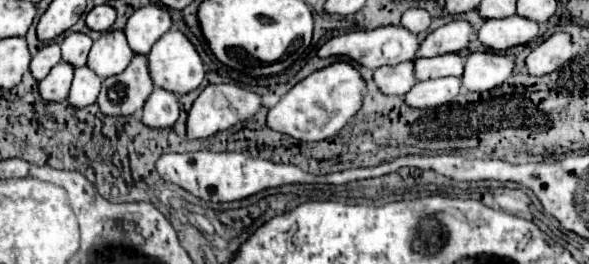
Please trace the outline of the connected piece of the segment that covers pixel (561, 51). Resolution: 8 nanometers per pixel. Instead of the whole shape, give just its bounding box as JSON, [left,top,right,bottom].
[527,33,573,75]

